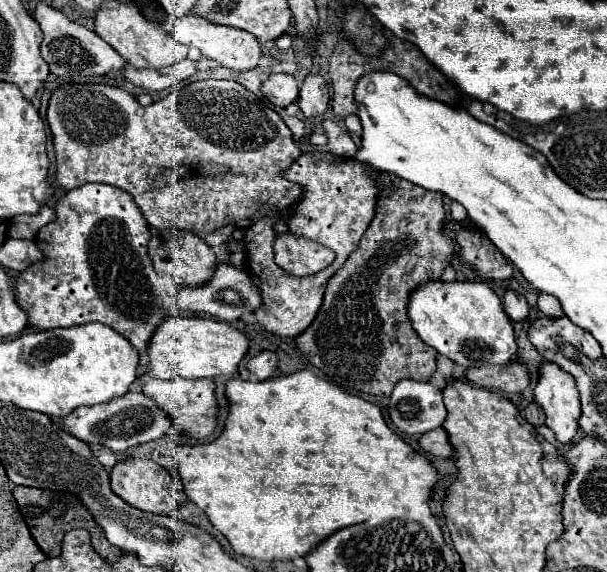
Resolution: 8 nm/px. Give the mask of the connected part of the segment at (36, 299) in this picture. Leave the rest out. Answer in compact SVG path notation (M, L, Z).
M84 184L66 192L54 210L56 220L42 226L36 236L44 260L16 276L16 296L20 306L28 312L28 322L40 330L100 322L122 334L136 352L144 356L152 330L156 330L166 316L166 296L160 286L162 278L154 272L146 252L150 226L144 222L138 206L134 206L134 198L110 184Z

